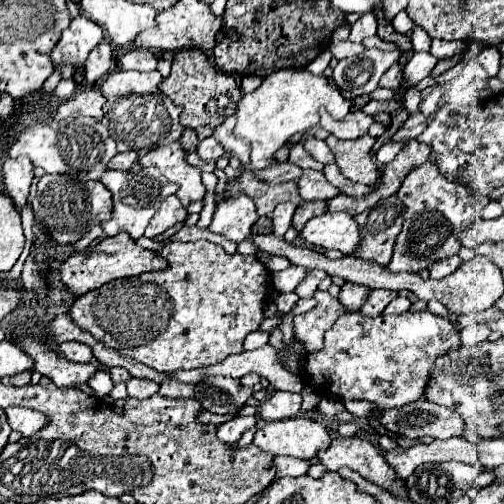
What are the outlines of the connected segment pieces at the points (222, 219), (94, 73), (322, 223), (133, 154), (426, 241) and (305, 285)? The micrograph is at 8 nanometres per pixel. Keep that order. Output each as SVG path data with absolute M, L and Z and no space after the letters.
M240 195L236 199L226 199L218 203L214 217L206 229L234 243L240 243L250 235L250 227L256 219L258 215L254 203L246 195Z
M102 41L90 55L88 55L88 61L86 61L86 67L84 67L84 73L86 73L86 81L88 83L96 83L112 65L112 47Z
M326 213L310 219L300 237L322 249L338 249L344 255L352 255L362 247L360 227L346 213Z
M124 151L118 153L112 161L110 161L110 169L120 169L120 171L130 171L130 167L138 161L138 151Z
M432 161L414 167L402 181L396 195L406 205L406 215L402 233L398 235L394 245L394 255L388 263L390 271L420 273L422 269L428 269L428 265L440 259L458 255L462 247L460 233L470 227L484 209L484 205L468 187L448 181Z
M320 269L310 271L310 275L296 287L296 295L300 298L312 298L318 289L318 285L325 277L326 273Z

